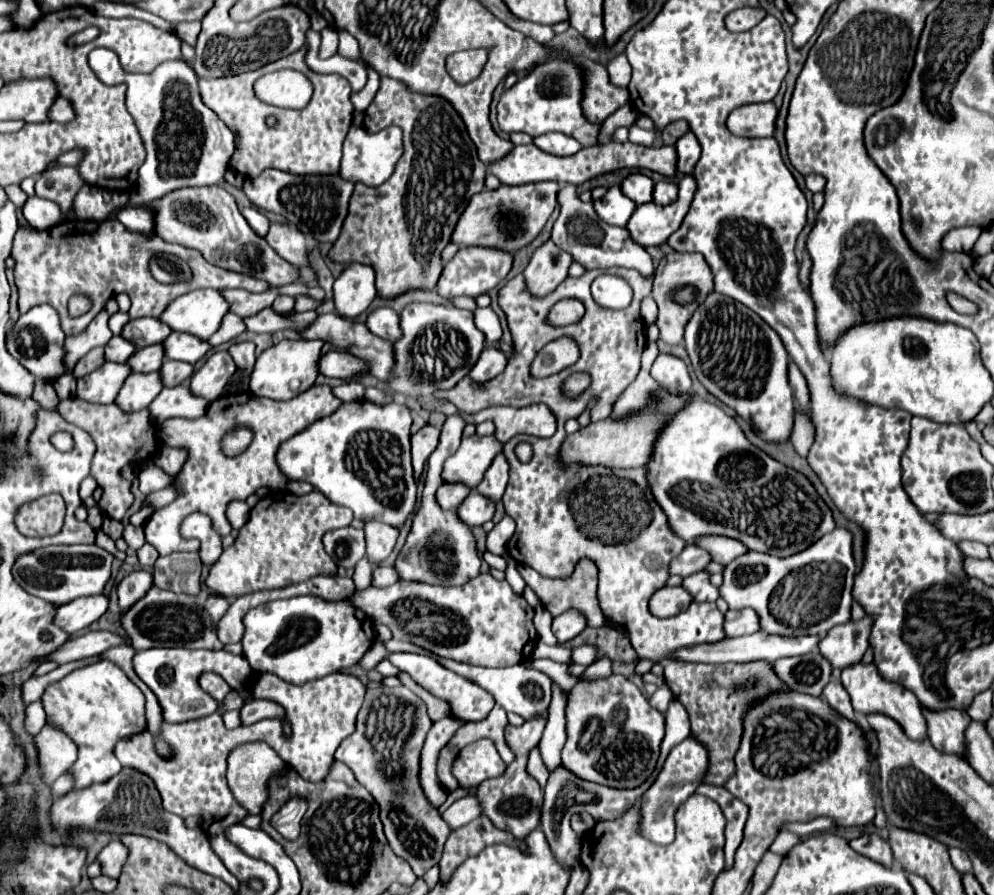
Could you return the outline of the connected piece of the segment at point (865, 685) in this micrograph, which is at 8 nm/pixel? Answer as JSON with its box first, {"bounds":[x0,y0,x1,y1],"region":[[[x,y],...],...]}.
{"bounds":[842,663,926,739],"region":[[[856,663],[848,669],[842,669],[842,685],[848,691],[852,705],[860,713],[884,713],[898,721],[902,729],[908,733],[910,739],[924,739],[926,737],[926,719],[920,711],[920,703],[916,701],[916,695],[910,689],[904,689],[904,685],[892,685],[892,681],[884,681],[880,677],[874,663]]]}

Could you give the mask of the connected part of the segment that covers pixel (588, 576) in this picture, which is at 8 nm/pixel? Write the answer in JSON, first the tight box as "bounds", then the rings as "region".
{"bounds":[518,559,606,627],"region":[[[582,559],[574,573],[566,579],[544,579],[540,577],[534,569],[526,567],[526,565],[518,565],[518,571],[522,575],[522,579],[526,581],[526,585],[540,597],[542,605],[546,611],[552,613],[552,617],[560,615],[562,611],[568,611],[568,609],[576,609],[580,613],[584,613],[586,617],[586,627],[602,627],[606,625],[606,619],[598,607],[598,601],[596,601],[596,585],[598,585],[598,571],[596,571],[596,565],[588,559]]]}

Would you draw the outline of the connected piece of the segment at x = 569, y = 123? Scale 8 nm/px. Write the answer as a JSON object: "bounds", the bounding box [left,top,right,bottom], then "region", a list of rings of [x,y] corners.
{"bounds":[498,59,600,147],"region":[[[566,59],[550,61],[534,67],[514,87],[502,93],[498,103],[498,125],[504,133],[522,131],[532,137],[544,135],[548,131],[558,131],[568,137],[574,137],[576,141],[582,143],[582,147],[590,147],[596,145],[600,125],[592,125],[582,115],[580,99],[582,99],[582,71]]]}

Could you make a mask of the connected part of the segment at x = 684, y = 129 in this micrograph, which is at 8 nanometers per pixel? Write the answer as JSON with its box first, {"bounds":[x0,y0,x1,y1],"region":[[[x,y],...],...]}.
{"bounds":[662,121,688,145],"region":[[[676,121],[676,123],[670,123],[664,131],[662,131],[662,141],[664,145],[676,145],[676,141],[688,133],[688,123],[686,121]]]}

